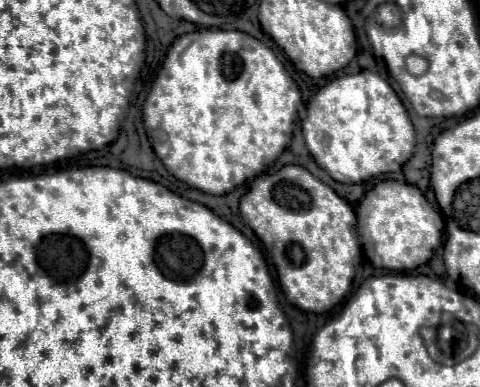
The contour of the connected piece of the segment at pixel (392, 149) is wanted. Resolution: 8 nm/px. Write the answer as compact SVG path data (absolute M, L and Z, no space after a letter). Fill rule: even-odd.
M361 70L359 74L339 76L339 78L331 80L327 86L323 86L323 88L313 96L313 100L307 103L307 118L305 118L305 122L303 122L303 136L305 136L305 144L307 144L309 152L311 152L311 156L315 158L315 162L317 162L335 182L341 182L341 184L359 184L359 182L365 182L365 180L369 180L369 178L373 178L373 176L379 176L379 174L397 172L397 170L401 170L401 166L413 156L413 150L415 150L415 130L413 130L413 124L411 124L411 120L409 120L409 116L407 116L405 106L401 104L401 100L399 100L399 96L395 94L395 90L387 84L387 80L378 73L369 72L369 70ZM385 100L389 102L389 106L379 106L379 104L383 104Z

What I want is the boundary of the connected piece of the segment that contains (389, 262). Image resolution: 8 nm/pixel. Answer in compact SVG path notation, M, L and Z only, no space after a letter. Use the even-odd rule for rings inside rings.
M377 182L357 204L355 212L357 232L359 238L363 238L363 252L375 268L413 270L425 264L444 239L442 231L445 229L445 223L441 214L425 200L417 186L407 182Z

